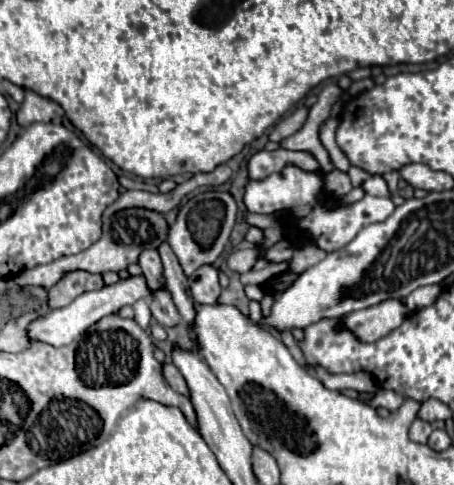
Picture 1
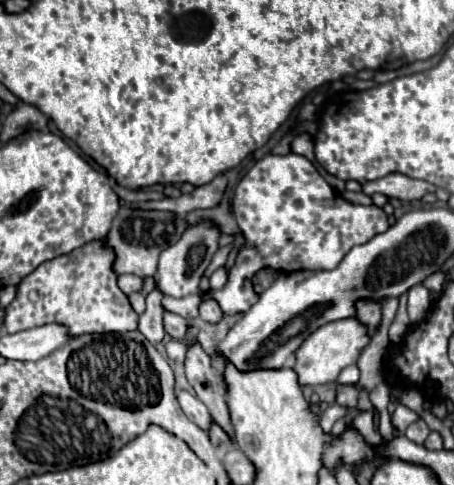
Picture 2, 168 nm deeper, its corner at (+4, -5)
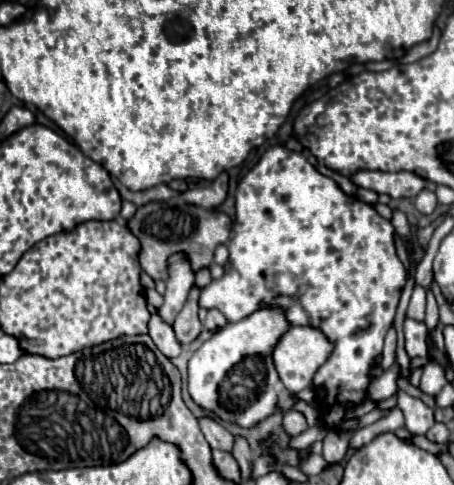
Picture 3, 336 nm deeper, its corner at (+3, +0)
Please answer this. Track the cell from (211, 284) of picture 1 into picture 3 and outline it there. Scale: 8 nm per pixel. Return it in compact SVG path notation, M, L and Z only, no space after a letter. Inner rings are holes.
M208 310L208 316L206 316L206 320L204 320L204 328L206 328L206 330L216 332L216 330L222 330L226 324L228 324L228 320L224 318L222 312L218 312L218 310Z

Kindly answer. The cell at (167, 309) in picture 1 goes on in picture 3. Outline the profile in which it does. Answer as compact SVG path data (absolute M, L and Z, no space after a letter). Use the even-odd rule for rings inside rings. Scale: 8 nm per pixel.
M195 286L190 290L188 294L188 300L182 308L182 312L176 316L176 322L174 322L174 332L176 332L176 338L182 342L182 344L190 344L198 338L198 334L202 332L202 322L198 320L198 296L200 296L201 290L198 290Z

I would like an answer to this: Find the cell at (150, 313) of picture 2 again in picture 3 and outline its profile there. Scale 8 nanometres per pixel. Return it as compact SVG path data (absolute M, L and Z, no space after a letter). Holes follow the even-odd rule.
M152 314L148 334L166 358L176 358L180 354L180 342L176 340L172 326L168 326L164 320L160 320L158 314Z

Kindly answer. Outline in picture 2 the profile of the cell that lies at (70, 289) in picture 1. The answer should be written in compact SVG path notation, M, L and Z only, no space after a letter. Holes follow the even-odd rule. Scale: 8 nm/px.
M103 241L87 243L67 255L55 257L43 265L39 265L31 275L27 275L17 285L17 297L7 307L5 315L5 329L7 333L17 333L29 327L45 325L45 323L63 323L69 327L71 335L83 333L123 333L137 329L137 313L131 309L127 295L117 287L117 275L111 271L113 265L113 251L103 247Z

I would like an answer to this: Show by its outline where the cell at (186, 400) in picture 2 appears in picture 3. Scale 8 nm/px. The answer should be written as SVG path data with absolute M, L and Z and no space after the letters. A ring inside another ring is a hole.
M202 418L202 420L200 420L200 428L202 428L202 434L204 434L204 438L208 440L210 448L224 450L224 452L232 452L234 436L232 436L226 428L222 428L220 424L216 424L216 422L210 420L210 418Z

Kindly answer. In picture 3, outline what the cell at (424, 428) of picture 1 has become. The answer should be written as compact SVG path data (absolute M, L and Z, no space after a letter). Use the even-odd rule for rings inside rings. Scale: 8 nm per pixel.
M398 389L397 395L397 406L404 412L406 428L412 434L426 434L430 430L430 426L434 424L434 410L430 406L426 406L420 398L412 398L400 389Z

